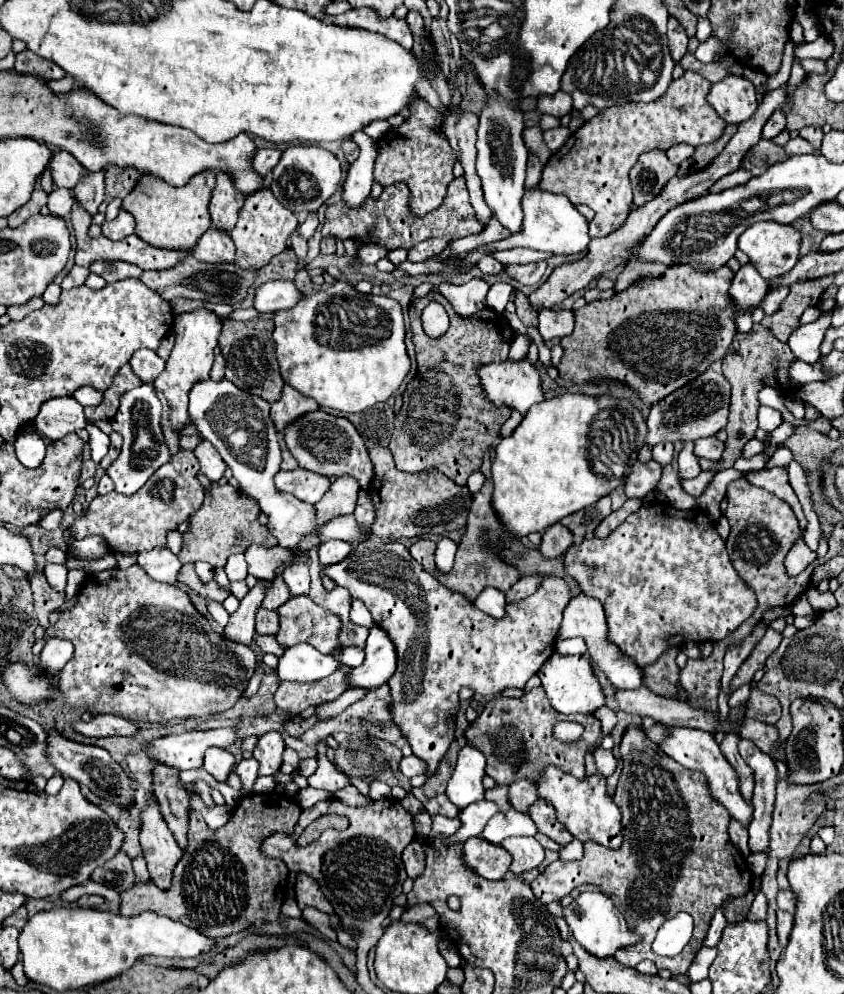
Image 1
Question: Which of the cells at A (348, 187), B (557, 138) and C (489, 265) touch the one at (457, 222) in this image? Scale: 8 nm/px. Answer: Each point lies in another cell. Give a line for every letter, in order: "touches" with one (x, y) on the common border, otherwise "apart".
A: touches (355, 208)
B: apart
C: apart

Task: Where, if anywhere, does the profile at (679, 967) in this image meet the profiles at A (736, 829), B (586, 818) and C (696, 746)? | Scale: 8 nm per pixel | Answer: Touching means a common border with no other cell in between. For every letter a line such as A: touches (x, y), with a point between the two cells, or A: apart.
A: touches (732, 842)
B: touches (621, 826)
C: touches (698, 771)

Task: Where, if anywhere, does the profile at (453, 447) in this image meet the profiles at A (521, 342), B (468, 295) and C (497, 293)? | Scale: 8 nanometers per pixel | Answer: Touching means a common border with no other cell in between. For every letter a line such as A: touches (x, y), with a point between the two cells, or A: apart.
A: touches (510, 346)
B: touches (453, 307)
C: touches (494, 310)

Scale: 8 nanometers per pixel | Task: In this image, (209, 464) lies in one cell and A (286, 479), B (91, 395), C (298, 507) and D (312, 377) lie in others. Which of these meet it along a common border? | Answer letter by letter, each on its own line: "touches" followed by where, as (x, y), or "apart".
A: apart
B: apart
C: touches (216, 450)
D: apart

